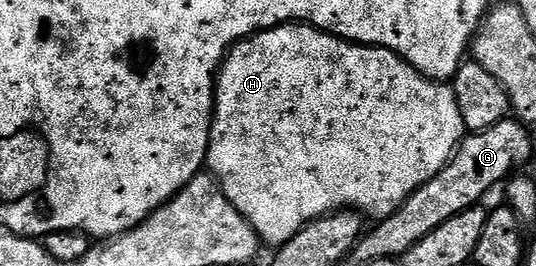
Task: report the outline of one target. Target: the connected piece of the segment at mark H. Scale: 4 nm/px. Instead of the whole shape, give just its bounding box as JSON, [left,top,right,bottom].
[206,23,465,247]

